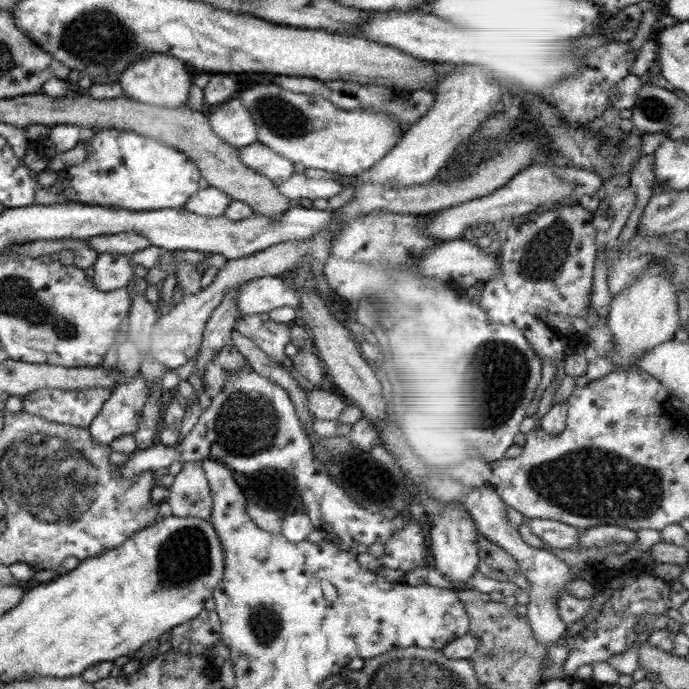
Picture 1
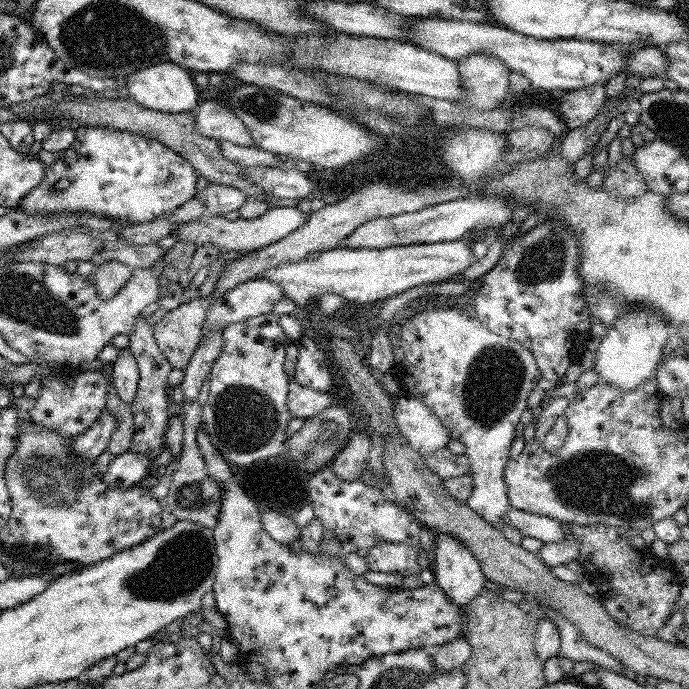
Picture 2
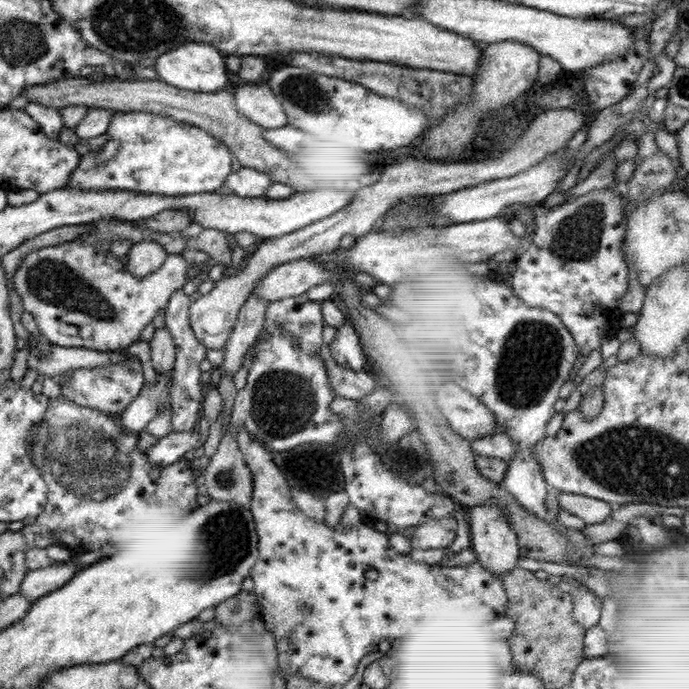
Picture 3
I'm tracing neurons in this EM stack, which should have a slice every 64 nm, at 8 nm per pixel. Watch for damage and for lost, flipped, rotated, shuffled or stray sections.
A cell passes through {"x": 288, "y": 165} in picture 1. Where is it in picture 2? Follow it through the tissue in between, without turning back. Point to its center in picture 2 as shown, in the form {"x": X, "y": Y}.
{"x": 249, "y": 157}

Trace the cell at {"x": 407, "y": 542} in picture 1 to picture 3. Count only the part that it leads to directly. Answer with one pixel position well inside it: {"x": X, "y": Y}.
{"x": 429, "y": 535}

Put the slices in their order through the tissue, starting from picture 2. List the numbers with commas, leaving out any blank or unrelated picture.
2, 3, 1

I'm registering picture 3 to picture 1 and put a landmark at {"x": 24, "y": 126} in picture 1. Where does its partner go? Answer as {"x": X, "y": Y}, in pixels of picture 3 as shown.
{"x": 57, "y": 110}

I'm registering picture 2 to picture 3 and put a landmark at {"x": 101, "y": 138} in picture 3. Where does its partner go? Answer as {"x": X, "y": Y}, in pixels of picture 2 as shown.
{"x": 68, "y": 154}

